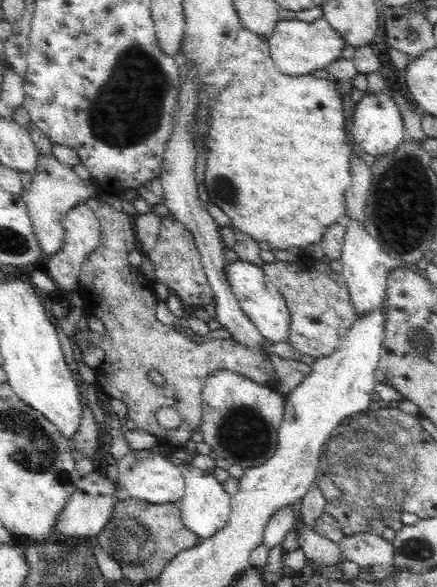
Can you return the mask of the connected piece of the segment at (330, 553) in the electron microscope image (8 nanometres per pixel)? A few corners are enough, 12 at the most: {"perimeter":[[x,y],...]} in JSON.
{"perimeter":[[301,503],[292,505],[292,527],[298,547],[310,561],[343,561],[338,542],[303,523]]}

